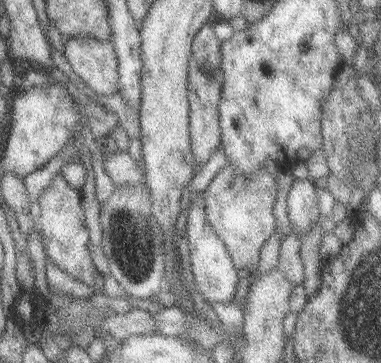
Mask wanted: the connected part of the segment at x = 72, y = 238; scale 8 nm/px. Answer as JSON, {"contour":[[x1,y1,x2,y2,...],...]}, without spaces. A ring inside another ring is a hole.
{"contour":[[59,172,54,174,37,199,40,209,38,229,44,243,44,254,52,264,76,282,90,288,92,294,98,295,102,294,103,277,93,266,86,249,88,233,84,227,84,215,80,207,81,194,78,191,79,189,70,188]]}

